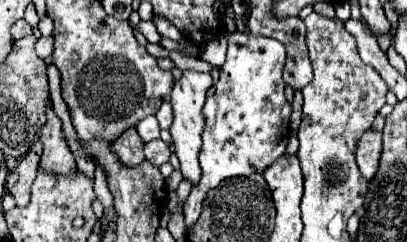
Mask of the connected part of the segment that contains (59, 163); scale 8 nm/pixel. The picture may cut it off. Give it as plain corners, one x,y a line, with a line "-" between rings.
51,99
47,101
47,123
41,127
41,137
39,141
43,143
43,157
41,157
41,167
45,171
75,171
75,159
67,147
61,119
53,113

